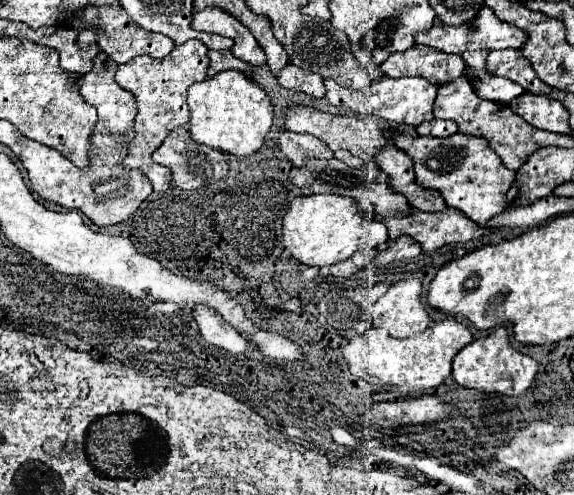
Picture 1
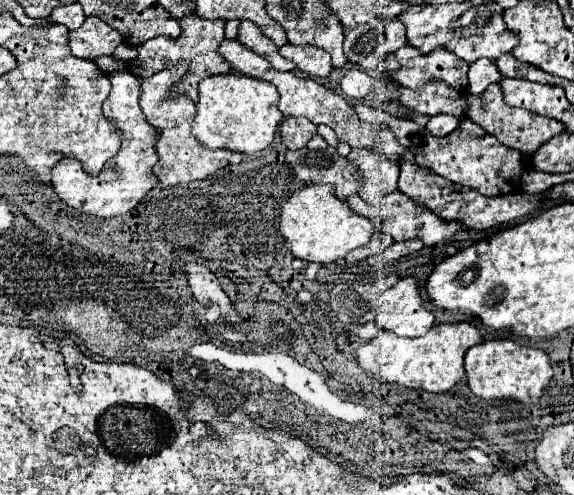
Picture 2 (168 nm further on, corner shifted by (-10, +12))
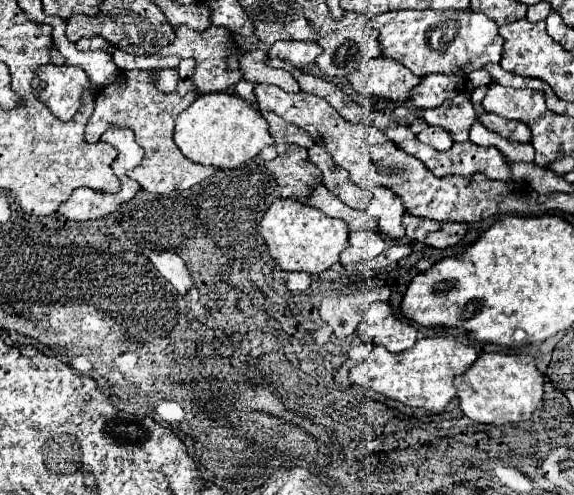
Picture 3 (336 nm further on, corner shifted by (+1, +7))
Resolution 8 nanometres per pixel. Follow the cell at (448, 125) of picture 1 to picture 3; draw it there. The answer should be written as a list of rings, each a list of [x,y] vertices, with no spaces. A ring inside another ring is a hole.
[[[425,127],[421,133],[417,133],[417,139],[421,143],[431,145],[437,151],[447,151],[453,147],[453,139],[449,137],[449,133],[445,133],[445,129],[435,129],[435,127]]]

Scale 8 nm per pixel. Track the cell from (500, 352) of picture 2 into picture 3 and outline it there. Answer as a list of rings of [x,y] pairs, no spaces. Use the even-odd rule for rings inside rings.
[[[483,353],[469,371],[455,379],[461,411],[475,423],[505,425],[527,421],[543,399],[543,377],[531,355]]]

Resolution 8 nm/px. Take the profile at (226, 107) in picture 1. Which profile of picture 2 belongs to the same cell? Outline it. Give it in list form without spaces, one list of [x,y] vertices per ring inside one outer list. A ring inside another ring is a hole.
[[[228,72],[224,76],[208,76],[200,82],[200,100],[196,104],[196,118],[192,134],[208,148],[228,148],[244,154],[254,154],[270,146],[274,132],[282,120],[278,110],[278,92],[272,84],[252,76]]]

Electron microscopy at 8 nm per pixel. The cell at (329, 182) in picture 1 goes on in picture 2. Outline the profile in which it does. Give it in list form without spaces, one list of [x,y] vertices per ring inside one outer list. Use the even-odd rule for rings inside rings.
[[[316,134],[304,148],[294,150],[294,152],[288,152],[288,154],[286,154],[286,160],[288,160],[288,164],[294,168],[296,176],[298,176],[300,180],[304,180],[306,184],[320,184],[320,182],[322,182],[322,184],[326,184],[326,182],[328,182],[328,184],[334,184],[336,196],[338,196],[340,200],[358,194],[360,188],[364,186],[364,178],[362,178],[360,170],[356,168],[356,164],[352,164],[348,158],[340,156],[340,154],[336,152],[336,148],[330,146],[330,144],[328,144],[322,136],[318,136],[318,134]]]

